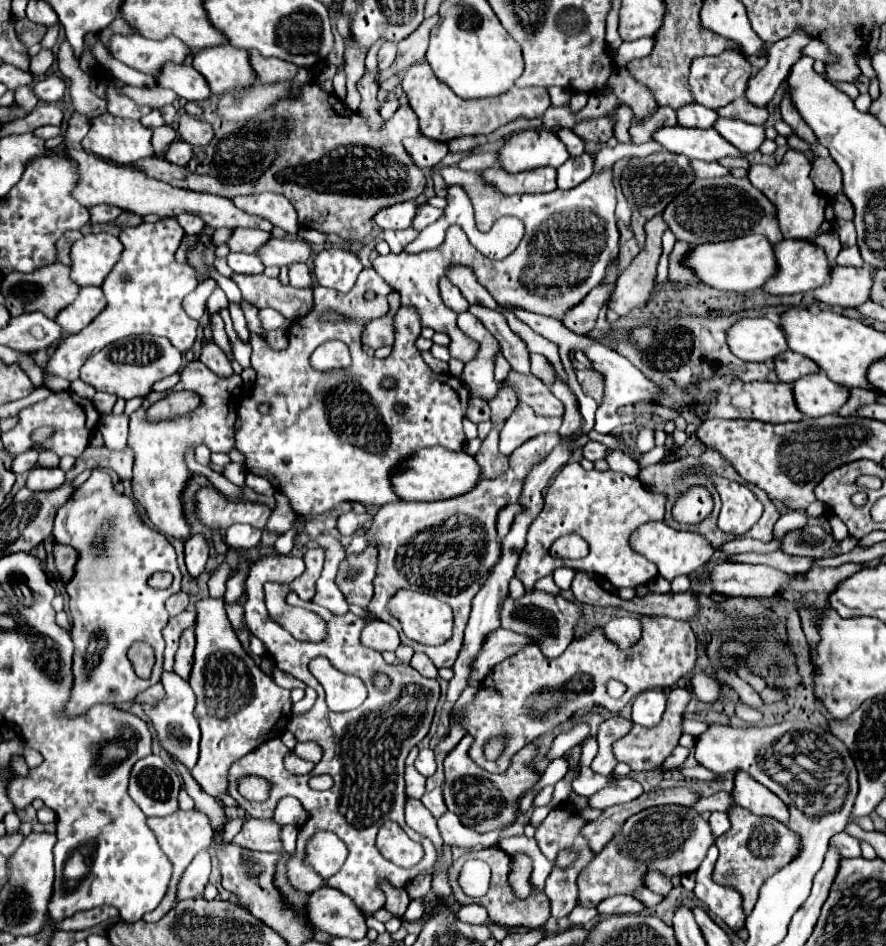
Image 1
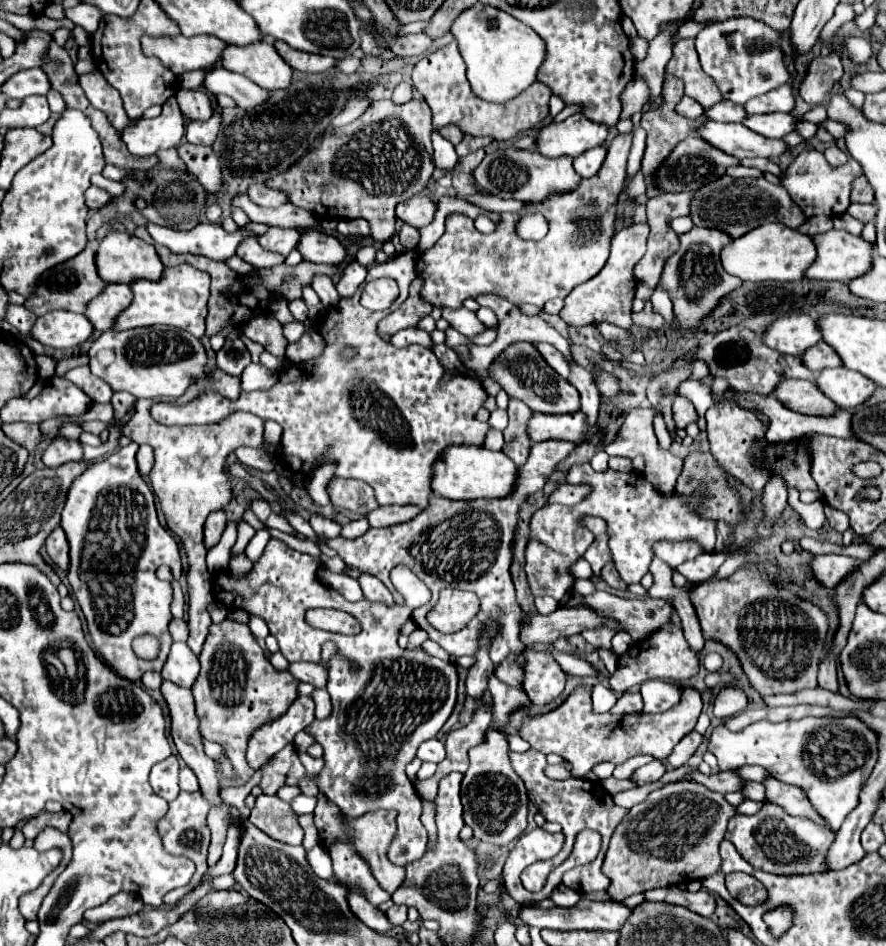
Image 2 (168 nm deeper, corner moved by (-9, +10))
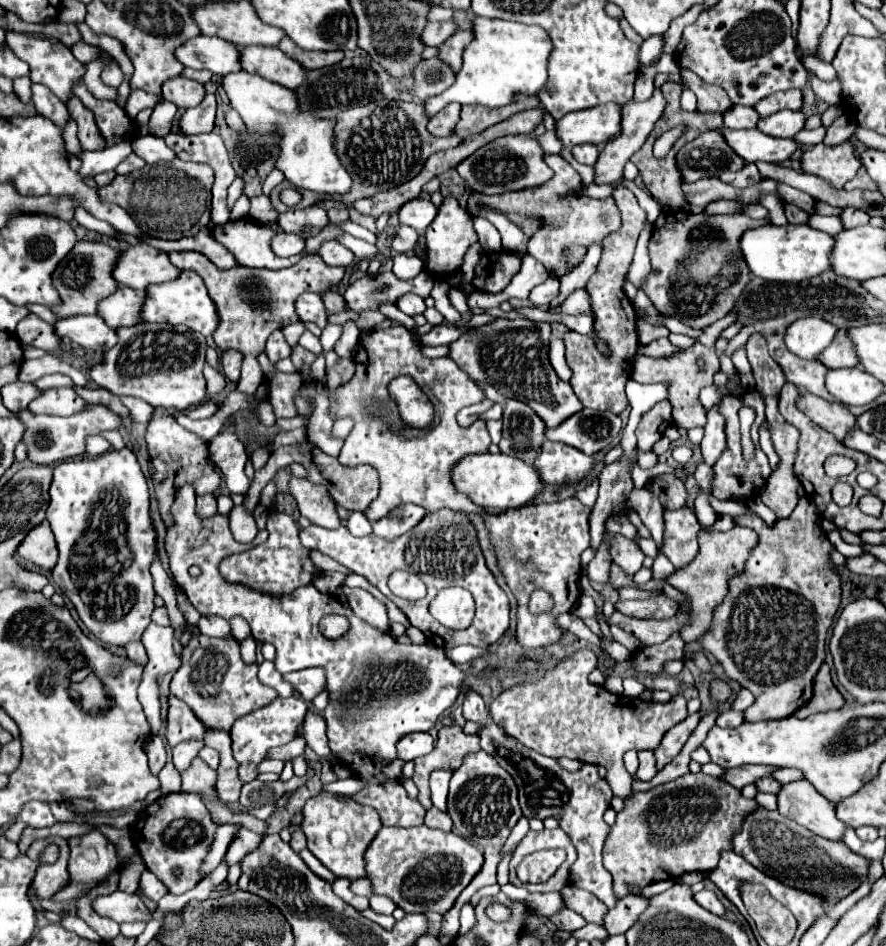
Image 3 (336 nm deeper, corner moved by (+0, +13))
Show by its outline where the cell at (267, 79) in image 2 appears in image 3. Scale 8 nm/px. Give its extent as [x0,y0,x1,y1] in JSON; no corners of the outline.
[241,46,307,88]

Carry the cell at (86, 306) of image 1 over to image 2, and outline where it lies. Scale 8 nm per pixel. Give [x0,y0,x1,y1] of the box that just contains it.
[86,283,132,337]

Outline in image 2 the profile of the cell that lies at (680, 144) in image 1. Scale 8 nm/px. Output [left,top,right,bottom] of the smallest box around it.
[696,121,786,159]

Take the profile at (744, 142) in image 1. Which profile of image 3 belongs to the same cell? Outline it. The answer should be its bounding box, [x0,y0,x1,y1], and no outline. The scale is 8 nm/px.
[757,110,805,138]

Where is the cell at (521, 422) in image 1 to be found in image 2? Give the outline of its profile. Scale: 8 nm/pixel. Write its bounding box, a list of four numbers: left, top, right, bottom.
[528,411,596,443]

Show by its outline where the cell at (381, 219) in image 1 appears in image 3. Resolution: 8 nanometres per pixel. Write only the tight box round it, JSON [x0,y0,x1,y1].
[399,198,437,234]

